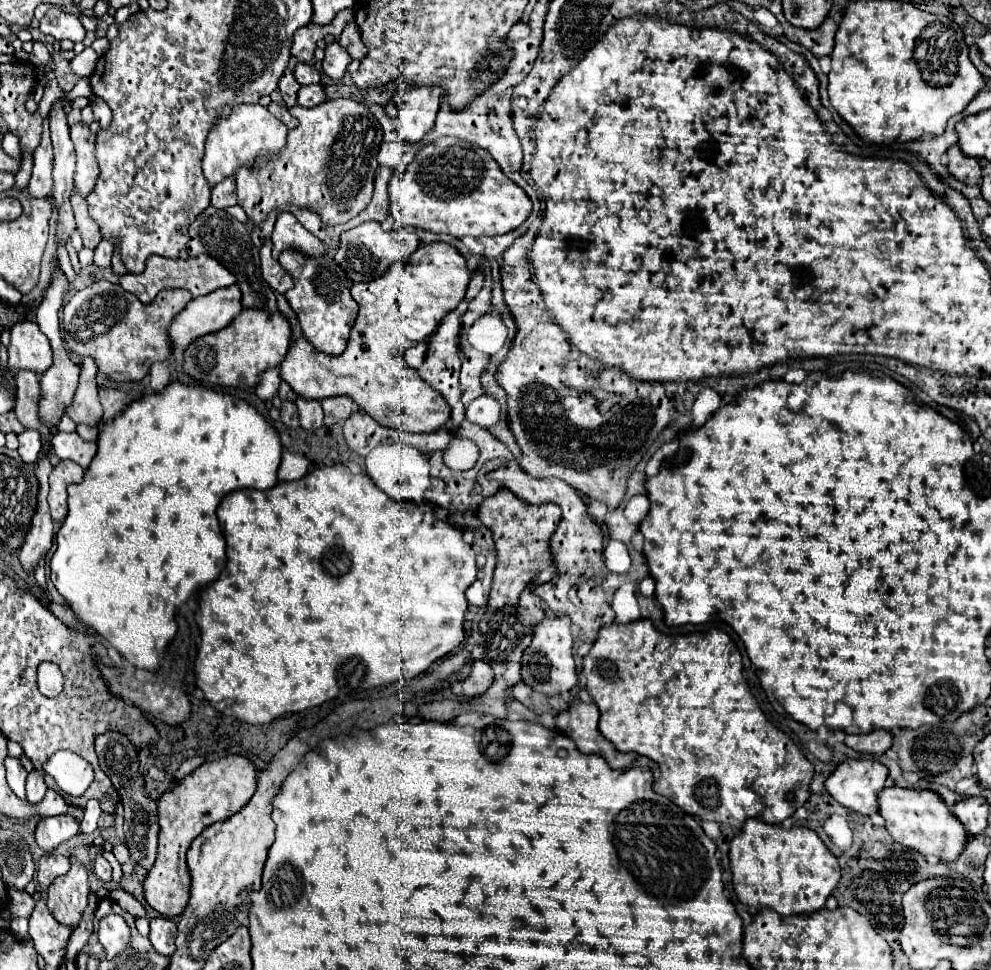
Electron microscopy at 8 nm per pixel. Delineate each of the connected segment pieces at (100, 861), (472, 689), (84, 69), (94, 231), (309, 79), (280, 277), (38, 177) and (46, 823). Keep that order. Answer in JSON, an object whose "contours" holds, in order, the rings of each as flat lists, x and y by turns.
{"contours":[[[101,855,95,857,95,861,93,861,93,871,95,871,95,875,97,875,99,879,111,881,111,865,109,865,109,861,105,861]],[[475,661,471,667,471,675,465,681,453,683,451,691,457,697,479,697,483,695,493,683,493,671,485,661]],[[85,47,79,55,75,55,71,59,71,67,73,67,73,73,79,75,79,77,89,77,93,73,93,67,97,63,99,55,91,49,91,47]],[[73,193,71,195,71,205,73,205,73,211,75,211,77,229,79,229,81,237,83,237,83,245,89,247,89,249,95,249,103,237,99,233,97,223,93,223,93,219,91,219,91,215,87,211,85,197,81,197,79,193]],[[299,63,293,71,295,79,299,85,311,85,311,83,319,83,319,71,313,69,313,65,309,63]],[[263,241,261,249,259,249,259,257,261,257,261,273,263,279,269,283,271,289,275,289,277,293,285,293,287,289,293,287,293,279,291,275,279,265,277,259,271,257,271,241]],[[45,119,43,123,43,139,41,145,33,151,33,175,31,181,27,185,29,193,33,197,47,197,53,189,53,147,51,147,51,139,49,139,49,119]],[[71,815,41,817,35,827,35,841,41,849,53,851,61,841,71,839,79,829,79,823]]]}

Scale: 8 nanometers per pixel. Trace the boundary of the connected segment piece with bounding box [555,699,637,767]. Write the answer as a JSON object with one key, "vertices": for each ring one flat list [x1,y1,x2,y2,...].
{"vertices":[[575,699,569,703,565,711,555,717,555,725,567,737,571,737,581,753,597,753,601,755,609,767,631,767,637,759,635,753,621,753,607,741,599,729,599,709,593,701]]}

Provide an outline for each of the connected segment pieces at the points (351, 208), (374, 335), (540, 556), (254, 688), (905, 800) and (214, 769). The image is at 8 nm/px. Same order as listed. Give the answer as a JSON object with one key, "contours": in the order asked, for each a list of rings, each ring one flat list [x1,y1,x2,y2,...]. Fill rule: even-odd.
{"contours":[[[331,99,313,109,295,105,289,111,293,117,299,119,299,127,287,133,287,143,281,149,281,153,271,155,259,167,241,167,235,173,239,205,245,207,245,213,253,225,259,225,261,221,265,221,269,211,279,209,283,205,313,209,329,225,337,225,353,219,369,205,369,199,373,195,373,177,379,167,377,153,383,137,379,121,369,111,369,107,353,99]],[[429,243,421,245,417,253,409,257,407,263,395,263,385,275,373,279,369,283,355,283,351,287,351,295,359,305,359,315,355,325,351,327,351,337,345,353,341,355,325,355,317,351,305,337,299,337,291,343,287,357,281,361,279,371,281,379,289,383,289,387,305,399,325,399,337,395,349,395,365,413,369,413,377,423,385,427,395,427,407,433,433,433,451,421,449,405,445,399,431,389,417,373,403,373,403,349,417,345,431,337,441,323,441,319,453,311,461,299,465,297,467,285,471,281,471,273,467,271,465,259,461,253,449,243]],[[499,489,497,495,483,501,483,505,477,509,477,517,493,533,497,551,497,565,489,593,489,611,499,611,505,605,517,607,523,589,547,583,555,575,555,569,549,561,549,539,557,529,561,509,553,503,533,507,517,499,509,489]],[[333,465,315,469,299,481,277,483,269,491,231,491,217,507,217,517,227,541,227,565,213,583,199,589,199,609,195,613,195,621,199,625,199,631,203,623,203,631,201,645,193,663,193,673,195,687,203,691,205,701,225,717,235,717,251,725,263,725,275,721,285,713,319,707,329,699,349,699,365,689,389,685,391,681,401,677,411,679,423,673,433,661,453,651,465,637,465,589,477,577,475,553,471,545,463,541,461,529,455,529,449,521,435,521,433,507,429,503,397,503,381,489,377,489,365,473,351,473,345,465]],[[885,787,881,795,877,795,879,813,885,819,885,829,889,835,921,855,933,855,941,861,955,861,967,843,965,829,961,823,949,813,943,799,933,791,919,791,919,789,903,789,903,787]],[[229,755,215,761,205,761,191,775,179,781,171,791,165,791,157,801,159,809,159,847,151,871,143,879,145,901,165,917,177,917,189,899,189,871,185,853,191,841,209,825,229,819,255,793,257,769,241,755]]]}

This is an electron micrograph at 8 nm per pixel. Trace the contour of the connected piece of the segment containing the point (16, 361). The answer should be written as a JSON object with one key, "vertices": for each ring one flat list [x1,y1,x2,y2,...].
{"vertices":[[21,321,13,325,7,351,9,367,13,369,27,369,41,375,53,363,49,341,45,339,45,335,41,335,35,321]]}

